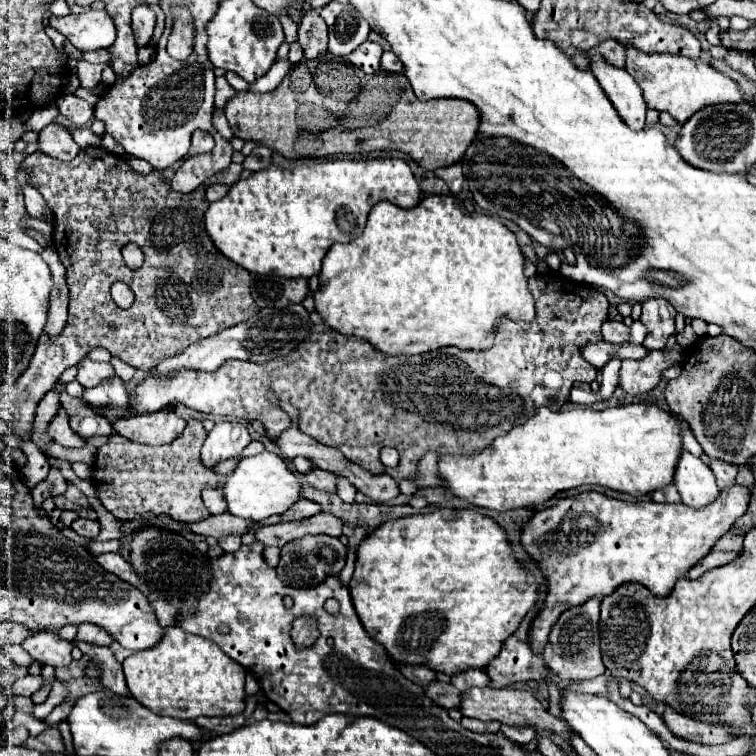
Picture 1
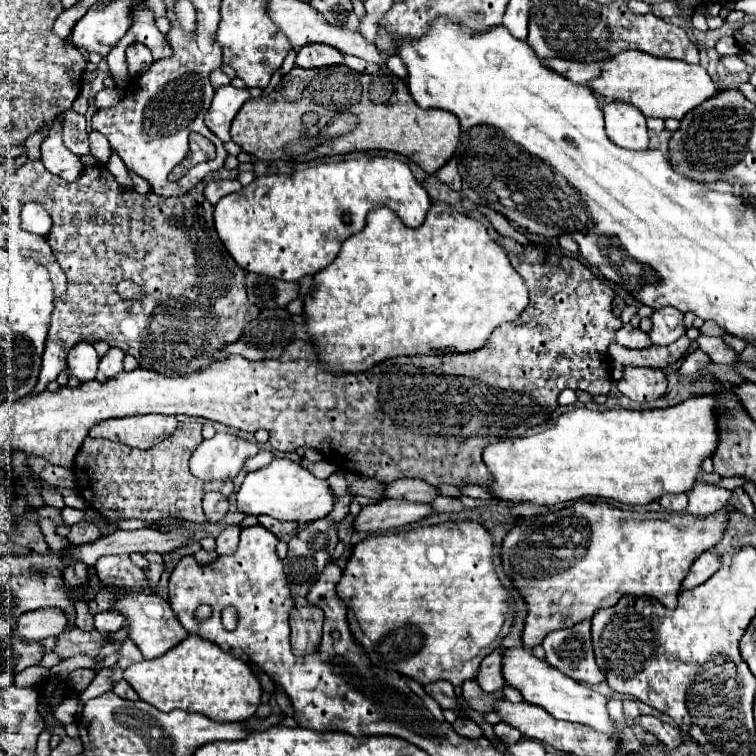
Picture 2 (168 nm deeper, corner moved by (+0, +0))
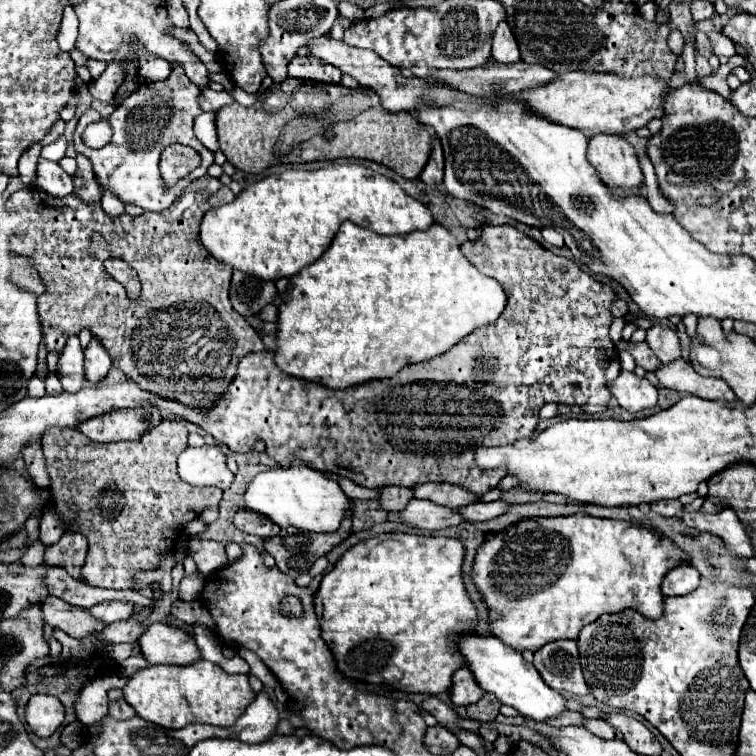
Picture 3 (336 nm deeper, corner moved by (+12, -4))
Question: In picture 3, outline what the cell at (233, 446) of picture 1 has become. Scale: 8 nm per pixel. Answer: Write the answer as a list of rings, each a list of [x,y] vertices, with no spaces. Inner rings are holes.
[[[216,446],[186,448],[178,458],[180,478],[196,486],[216,486],[220,490],[230,488],[234,474],[226,468],[226,456]]]

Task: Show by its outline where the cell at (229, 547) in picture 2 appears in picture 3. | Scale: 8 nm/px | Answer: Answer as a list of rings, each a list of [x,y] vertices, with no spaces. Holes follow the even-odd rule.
[[[200,538],[192,540],[188,546],[188,554],[192,556],[202,574],[212,574],[228,564],[224,546],[214,540],[200,540]]]

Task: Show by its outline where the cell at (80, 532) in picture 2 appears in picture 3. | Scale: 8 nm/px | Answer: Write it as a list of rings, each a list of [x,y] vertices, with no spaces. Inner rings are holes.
[[[66,532],[54,546],[46,548],[44,560],[50,566],[64,568],[72,578],[82,580],[78,570],[84,566],[86,552],[88,552],[86,536],[82,536],[78,532]]]

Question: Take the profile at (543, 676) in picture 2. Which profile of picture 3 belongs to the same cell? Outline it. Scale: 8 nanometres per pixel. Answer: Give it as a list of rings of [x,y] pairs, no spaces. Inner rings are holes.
[[[464,634],[456,640],[456,646],[458,646],[458,652],[466,658],[466,666],[474,674],[478,686],[484,692],[494,694],[502,704],[508,704],[508,706],[516,708],[518,712],[522,712],[526,718],[544,722],[548,718],[558,716],[562,710],[566,710],[566,706],[564,706],[566,698],[560,692],[548,688],[544,684],[544,680],[540,678],[538,670],[530,662],[526,662],[518,650],[510,648],[502,640],[498,640],[494,636]]]

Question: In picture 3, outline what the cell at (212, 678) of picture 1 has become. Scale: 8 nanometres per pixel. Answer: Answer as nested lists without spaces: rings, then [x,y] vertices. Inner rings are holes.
[[[198,660],[192,666],[150,666],[138,670],[122,690],[126,702],[136,710],[136,716],[162,728],[184,728],[186,724],[212,724],[232,728],[256,698],[244,674],[226,674],[220,666]]]

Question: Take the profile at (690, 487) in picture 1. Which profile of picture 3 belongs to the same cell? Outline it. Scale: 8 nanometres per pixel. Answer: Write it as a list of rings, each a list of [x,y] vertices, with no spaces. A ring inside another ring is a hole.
[[[724,508],[722,512],[714,512],[714,514],[690,512],[690,514],[684,514],[682,520],[686,522],[688,528],[696,528],[700,532],[710,532],[718,536],[724,542],[724,548],[734,558],[748,560],[754,556],[754,548],[752,548],[748,532],[740,524],[738,516],[732,514],[728,508]]]

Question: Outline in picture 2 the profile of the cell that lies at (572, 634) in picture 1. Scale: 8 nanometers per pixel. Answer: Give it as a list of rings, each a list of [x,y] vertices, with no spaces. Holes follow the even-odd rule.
[[[590,620],[550,632],[542,646],[546,650],[546,662],[572,680],[584,684],[598,684],[604,680],[604,672],[594,660]]]

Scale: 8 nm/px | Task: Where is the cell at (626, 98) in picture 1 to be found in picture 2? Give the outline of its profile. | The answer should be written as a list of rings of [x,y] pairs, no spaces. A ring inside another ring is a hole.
[[[608,100],[602,104],[604,120],[606,120],[606,134],[608,138],[628,150],[648,148],[648,132],[646,132],[646,118],[642,112],[618,100]]]

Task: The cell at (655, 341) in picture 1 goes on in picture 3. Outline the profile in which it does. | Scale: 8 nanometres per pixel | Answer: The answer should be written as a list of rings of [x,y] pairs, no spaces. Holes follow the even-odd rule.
[[[654,324],[648,334],[646,334],[646,342],[648,346],[652,348],[652,352],[664,362],[664,364],[670,364],[670,362],[676,362],[678,358],[682,358],[682,350],[680,350],[680,342],[678,342],[678,336],[672,328],[666,328],[666,326],[660,326],[660,324]]]

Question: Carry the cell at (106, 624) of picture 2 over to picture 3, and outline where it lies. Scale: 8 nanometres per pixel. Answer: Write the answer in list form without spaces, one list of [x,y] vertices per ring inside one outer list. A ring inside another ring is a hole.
[[[100,602],[100,604],[92,606],[88,612],[90,612],[94,618],[112,624],[112,622],[130,618],[132,612],[134,612],[134,604],[132,604],[132,602]]]

